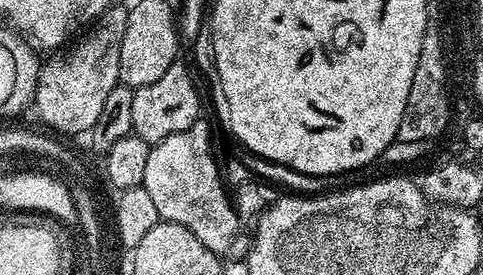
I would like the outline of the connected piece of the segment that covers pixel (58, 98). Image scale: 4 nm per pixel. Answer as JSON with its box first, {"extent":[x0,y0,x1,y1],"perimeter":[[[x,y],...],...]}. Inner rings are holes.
{"extent":[35,22,124,135],"perimeter":[[[124,22],[101,23],[82,43],[77,43],[66,55],[54,54],[40,64],[39,82],[35,96],[37,115],[49,127],[65,135],[87,133],[99,118],[99,112],[113,87],[119,83],[119,53]]]}

